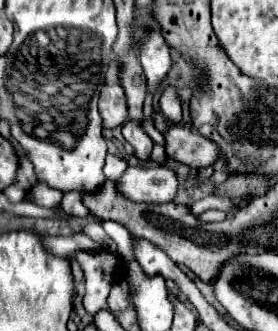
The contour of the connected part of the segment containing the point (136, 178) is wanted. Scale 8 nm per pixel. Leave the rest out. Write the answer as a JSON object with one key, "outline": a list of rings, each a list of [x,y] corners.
{"outline":[[[130,165],[120,181],[118,191],[136,203],[168,203],[176,197],[178,181],[172,169]]]}

